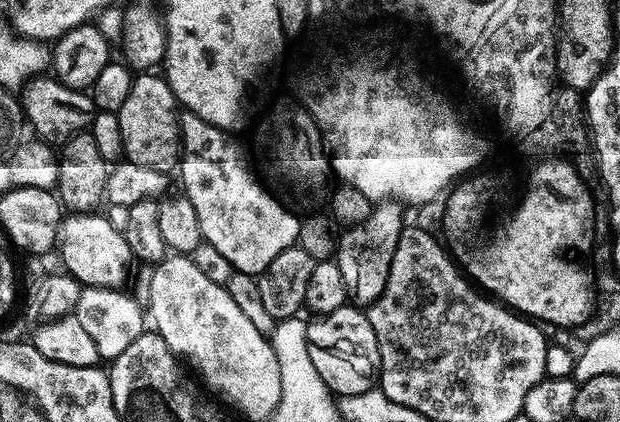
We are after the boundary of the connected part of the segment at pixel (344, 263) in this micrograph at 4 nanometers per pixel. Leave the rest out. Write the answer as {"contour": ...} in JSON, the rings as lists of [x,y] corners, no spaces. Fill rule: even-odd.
{"contour":[[[395,198],[381,200],[373,207],[366,222],[351,225],[340,237],[334,259],[338,270],[342,270],[348,295],[357,305],[372,304],[380,297],[382,290],[386,290],[386,282],[390,278],[390,262],[394,262],[398,238],[406,227],[404,210],[405,205]]]}

